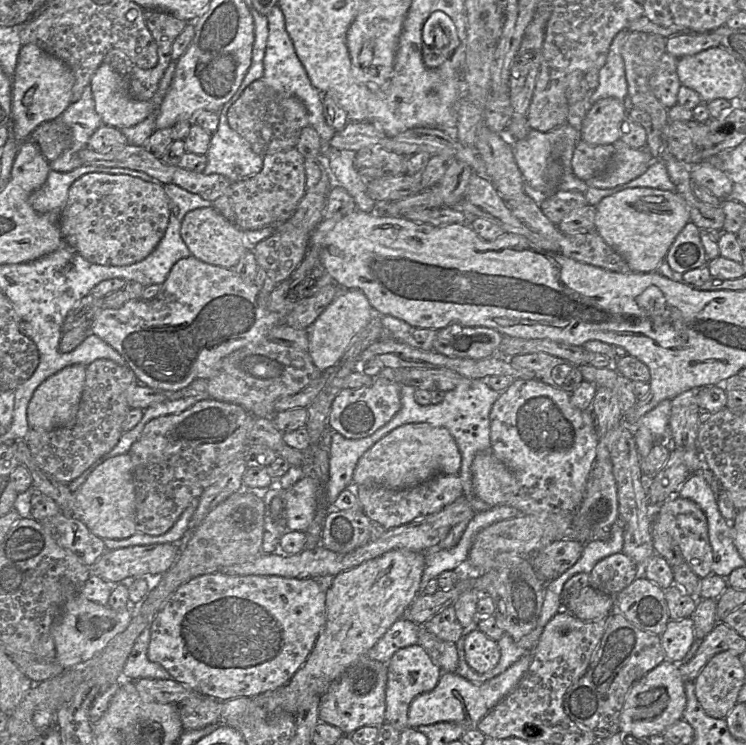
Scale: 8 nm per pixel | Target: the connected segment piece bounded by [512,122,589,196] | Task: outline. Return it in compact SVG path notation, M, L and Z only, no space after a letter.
M567 122L546 133L530 130L524 139L512 142L516 164L522 173L529 192L537 196L544 193L546 188L546 168L550 157L558 159L564 170L559 190L578 191L584 194L587 192L589 188L587 183L575 177L571 169L571 160L575 145L579 139L579 133L577 129Z

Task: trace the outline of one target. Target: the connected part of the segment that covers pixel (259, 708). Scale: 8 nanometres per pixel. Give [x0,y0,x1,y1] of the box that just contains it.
[221,549,426,729]

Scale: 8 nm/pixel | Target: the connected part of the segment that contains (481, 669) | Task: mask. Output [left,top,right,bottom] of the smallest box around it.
[463,628,500,674]

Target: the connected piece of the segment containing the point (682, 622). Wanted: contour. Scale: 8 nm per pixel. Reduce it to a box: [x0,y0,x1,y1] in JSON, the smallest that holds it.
[660,617,694,664]

